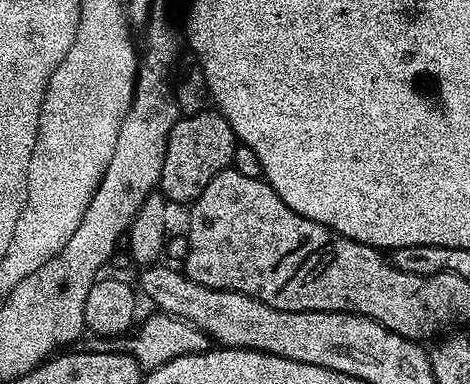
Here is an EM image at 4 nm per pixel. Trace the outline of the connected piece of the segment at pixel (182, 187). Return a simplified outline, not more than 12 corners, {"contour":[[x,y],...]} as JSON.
{"contour":[[209,108],[180,116],[158,183],[191,204],[232,166],[238,139]]}

